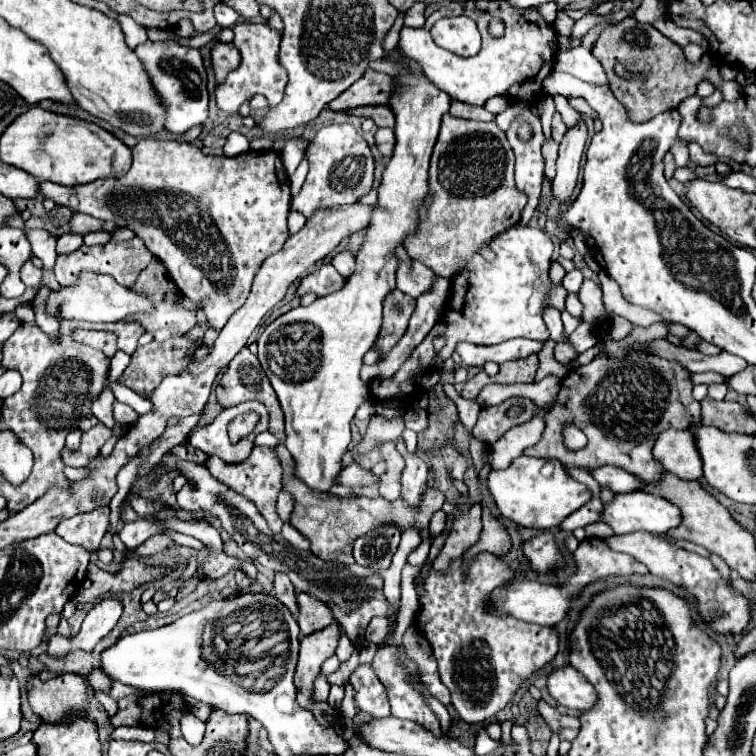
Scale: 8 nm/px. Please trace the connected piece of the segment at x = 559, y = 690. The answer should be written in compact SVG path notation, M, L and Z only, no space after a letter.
M563 666L549 676L549 694L561 704L575 712L587 712L595 706L595 688L591 682L571 666Z

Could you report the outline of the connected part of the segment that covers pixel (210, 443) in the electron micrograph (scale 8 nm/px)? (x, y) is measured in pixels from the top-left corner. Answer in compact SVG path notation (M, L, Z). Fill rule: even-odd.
M243 402L231 408L225 408L209 426L205 428L195 428L191 436L191 446L203 450L207 456L219 456L227 464L239 464L249 456L255 444L255 436L265 432L269 428L269 412L263 404L259 402ZM243 412L257 412L261 414L261 420L255 428L255 432L249 438L243 438L241 442L232 444L227 436L227 424Z

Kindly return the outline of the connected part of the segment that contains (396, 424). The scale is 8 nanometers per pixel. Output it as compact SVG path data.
M373 416L371 422L369 422L369 428L367 428L367 434L363 436L361 444L355 448L355 450L347 451L342 458L342 469L347 467L352 461L354 454L363 454L371 448L375 448L375 444L379 442L387 442L387 440L397 440L401 436L401 432L405 430L405 424L403 424L403 418L395 418L393 422L391 420L383 420L379 416Z

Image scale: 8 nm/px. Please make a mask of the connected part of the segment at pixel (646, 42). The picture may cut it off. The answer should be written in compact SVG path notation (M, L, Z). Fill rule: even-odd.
M625 18L623 22L619 22L615 26L607 26L599 34L599 38L593 46L593 56L601 62L615 98L621 104L625 104L633 122L645 122L645 120L651 120L653 116L657 116L659 112L677 108L685 98L689 98L697 92L697 86L703 80L707 80L715 88L719 88L723 92L725 100L735 100L735 96L741 96L741 88L739 88L739 84L735 84L735 80L721 78L719 66L715 64L715 60L711 60L709 52L705 52L699 62L691 64L683 56L681 46L671 42L667 36L663 36L659 30L655 30L651 24L639 24L635 18ZM617 62L627 64L629 70L641 72L641 76L637 76L635 80L619 78L613 72L613 66Z

